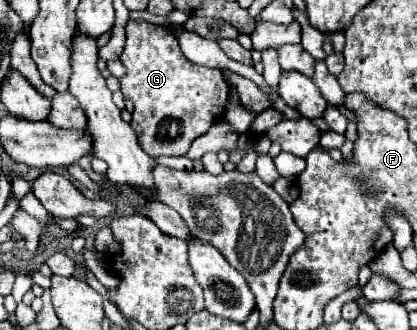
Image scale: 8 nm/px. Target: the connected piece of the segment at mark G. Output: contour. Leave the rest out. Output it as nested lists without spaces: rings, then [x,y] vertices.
[[[129,21],[127,27],[127,43],[121,53],[121,63],[127,69],[127,75],[121,79],[121,93],[133,101],[133,119],[131,127],[137,133],[139,145],[145,153],[151,157],[161,155],[185,155],[191,147],[191,143],[207,133],[207,129],[223,115],[223,109],[227,105],[229,97],[229,85],[221,73],[221,69],[209,69],[191,63],[177,43],[175,33],[169,29],[163,29],[161,25],[153,25],[147,21]]]

